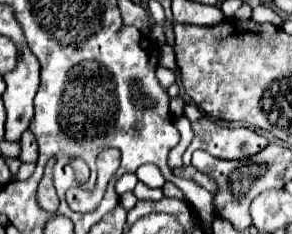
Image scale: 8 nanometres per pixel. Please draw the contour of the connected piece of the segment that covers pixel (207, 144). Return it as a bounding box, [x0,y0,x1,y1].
[183,104,267,164]

